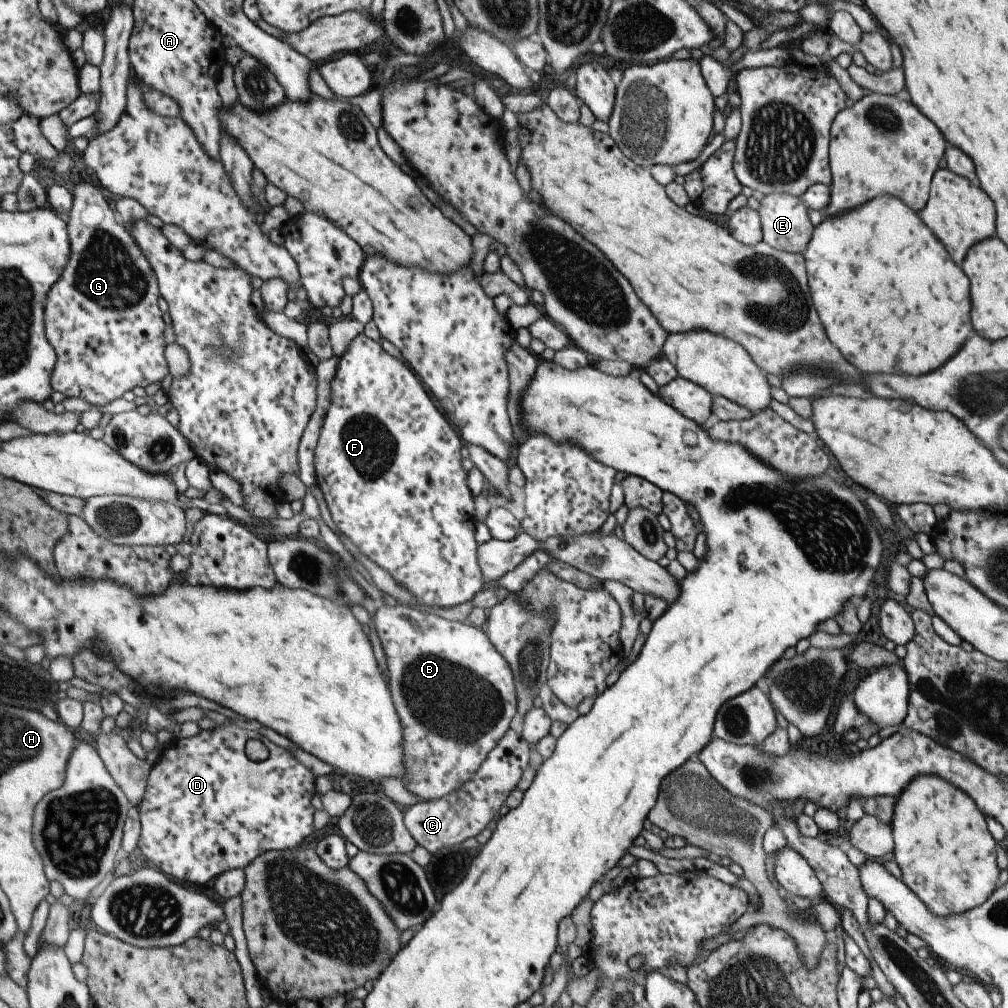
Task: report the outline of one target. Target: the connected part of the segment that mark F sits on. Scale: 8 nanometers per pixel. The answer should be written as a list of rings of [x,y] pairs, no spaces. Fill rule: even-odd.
[[[359,333],[347,345],[345,352],[338,358],[335,374],[329,383],[329,406],[325,409],[322,425],[312,456],[315,473],[315,485],[321,490],[330,512],[333,524],[345,535],[369,560],[386,570],[402,587],[414,597],[417,604],[451,608],[463,604],[485,586],[478,562],[473,539],[475,519],[473,519],[473,499],[467,487],[467,471],[461,467],[461,440],[448,420],[439,413],[429,396],[423,390],[412,368],[405,362],[391,357],[378,342]]]

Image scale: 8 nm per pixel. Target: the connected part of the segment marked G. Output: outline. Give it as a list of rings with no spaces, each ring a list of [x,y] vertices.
[[[79,181],[72,190],[72,207],[66,221],[70,253],[59,278],[44,300],[43,324],[47,342],[56,354],[50,376],[52,389],[65,397],[81,398],[103,406],[135,386],[161,382],[168,374],[164,359],[162,313],[157,307],[157,281],[147,259],[122,224],[115,220],[102,192],[89,182]]]

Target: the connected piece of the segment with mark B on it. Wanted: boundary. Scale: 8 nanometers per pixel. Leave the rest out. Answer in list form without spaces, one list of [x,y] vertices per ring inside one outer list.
[[[403,603],[394,606],[383,605],[376,609],[374,614],[374,629],[379,644],[383,650],[386,660],[387,676],[389,676],[389,690],[391,690],[391,702],[395,706],[395,712],[403,726],[402,740],[402,762],[405,763],[406,773],[400,780],[402,785],[419,801],[434,801],[442,796],[454,793],[472,779],[476,770],[481,766],[487,753],[496,745],[496,742],[509,729],[509,722],[513,720],[516,711],[516,692],[514,691],[511,669],[503,657],[491,646],[487,635],[470,625],[468,621],[450,621],[437,615],[423,613]]]

